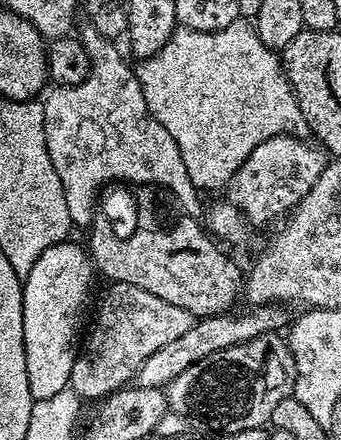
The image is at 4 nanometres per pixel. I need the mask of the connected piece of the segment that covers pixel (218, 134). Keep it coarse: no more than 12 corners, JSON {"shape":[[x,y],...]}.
{"shape":[[239,19],[178,27],[135,72],[198,191],[310,136]]}

